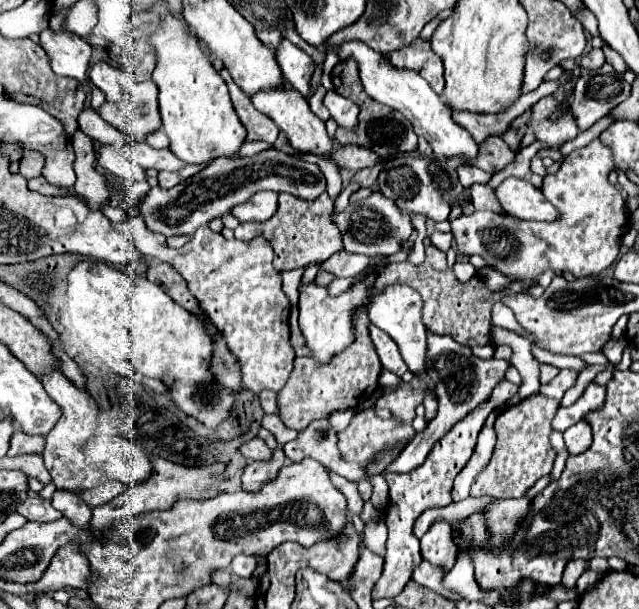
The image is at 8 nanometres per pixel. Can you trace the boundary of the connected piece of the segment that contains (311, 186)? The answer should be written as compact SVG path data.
M269 147L253 157L239 159L215 159L203 167L197 175L171 187L151 187L147 197L129 209L129 217L141 217L153 233L169 235L191 235L197 227L207 225L211 219L221 217L235 205L249 201L259 191L285 191L301 199L317 199L325 191L325 177L315 163L307 163Z

